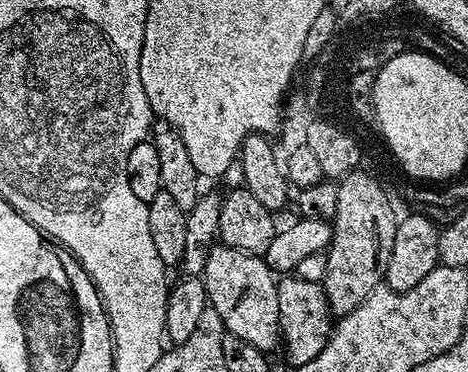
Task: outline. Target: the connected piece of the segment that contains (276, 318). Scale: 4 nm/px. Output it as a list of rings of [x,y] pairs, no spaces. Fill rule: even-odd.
[[[216,243],[209,251],[202,274],[208,292],[210,308],[218,311],[225,330],[238,339],[246,339],[264,354],[281,344],[280,316],[278,315],[278,277],[264,262],[263,256],[243,253],[223,243]]]

